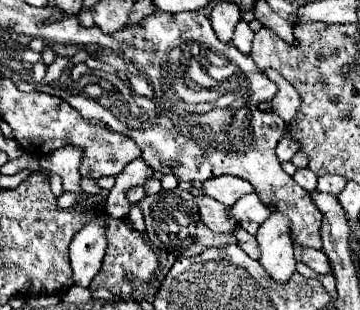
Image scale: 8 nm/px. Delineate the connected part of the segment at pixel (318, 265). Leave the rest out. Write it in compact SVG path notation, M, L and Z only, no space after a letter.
M295 244L295 258L303 260L307 266L311 266L317 274L333 274L329 258L321 250L311 250L311 248L301 248Z

